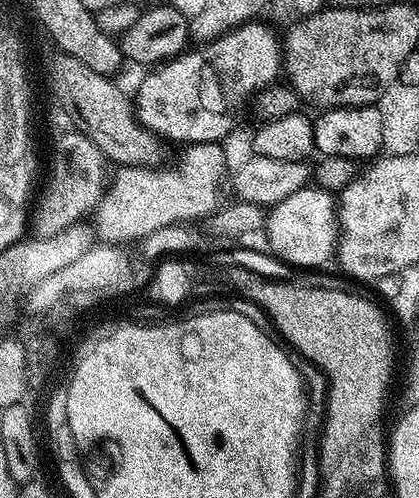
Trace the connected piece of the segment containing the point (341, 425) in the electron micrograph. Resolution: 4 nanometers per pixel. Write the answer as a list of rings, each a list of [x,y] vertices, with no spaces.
[[[244,269],[236,271],[236,284],[233,288],[238,289],[243,298],[258,304],[268,314],[271,326],[280,330],[279,338],[289,348],[297,347],[305,355],[303,358],[320,368],[328,378],[328,402],[322,420],[324,436],[319,436],[318,450],[320,459],[336,459],[336,455],[344,451],[344,443],[348,443],[348,439],[352,439],[360,427],[368,427],[376,415],[386,415],[384,402],[388,399],[388,386],[392,383],[392,370],[396,367],[396,343],[392,340],[392,327],[388,324],[383,309],[378,304],[371,303],[364,295],[351,295],[352,291],[348,289],[339,291],[311,287],[304,281],[283,283],[277,277],[260,283],[260,279],[256,279],[259,273],[256,270],[252,275],[244,275]]]

